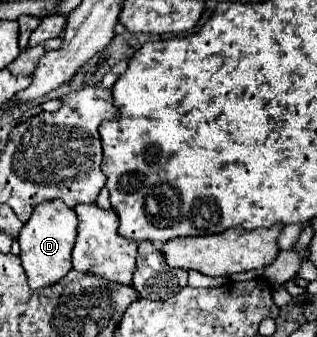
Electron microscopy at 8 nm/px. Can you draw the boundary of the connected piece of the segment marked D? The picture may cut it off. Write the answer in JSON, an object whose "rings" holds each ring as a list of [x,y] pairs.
{"rings":[[[49,200],[37,206],[33,216],[19,232],[19,246],[21,246],[21,262],[25,274],[29,278],[29,286],[33,290],[51,286],[59,282],[71,270],[71,250],[77,236],[77,216],[75,210],[69,208],[61,200]]]}

